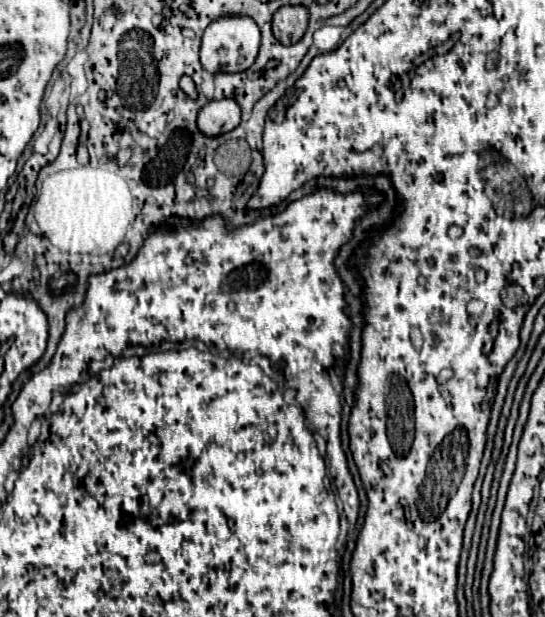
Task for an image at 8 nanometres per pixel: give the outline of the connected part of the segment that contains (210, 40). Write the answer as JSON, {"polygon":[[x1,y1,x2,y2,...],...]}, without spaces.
{"polygon":[[223,16,207,26,201,42,201,64,203,70,211,76,215,74,235,74,245,72,251,68,259,52,259,28,251,18,239,18,239,16]]}

